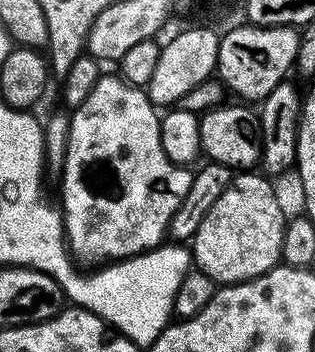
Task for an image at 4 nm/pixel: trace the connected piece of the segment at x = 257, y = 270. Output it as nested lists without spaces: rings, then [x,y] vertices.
[[[257,173],[233,174],[232,184],[210,205],[210,213],[202,217],[202,225],[192,234],[190,240],[190,259],[201,271],[206,273],[218,285],[245,283],[266,274],[270,268],[277,266],[282,259],[282,241],[286,226],[286,214],[280,208],[280,199],[271,187],[269,180],[263,174]]]

